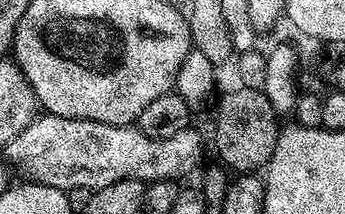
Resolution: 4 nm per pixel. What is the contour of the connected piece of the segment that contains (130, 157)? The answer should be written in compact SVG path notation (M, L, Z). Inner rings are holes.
M44 114L33 119L18 140L24 143L24 164L35 183L65 190L95 190L126 178L145 182L180 178L183 172L195 166L200 156L200 136L194 128L183 128L178 130L178 134L159 140L142 134L136 126Z

